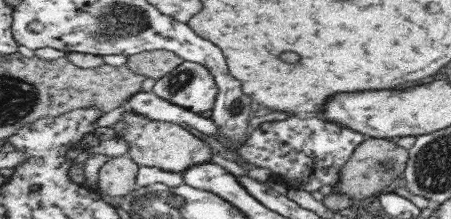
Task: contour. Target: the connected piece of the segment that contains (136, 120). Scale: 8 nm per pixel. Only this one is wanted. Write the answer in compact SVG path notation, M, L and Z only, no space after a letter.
M129 106L121 122L110 127L122 134L118 138L128 142L128 155L140 167L156 167L166 172L184 174L189 168L210 163L212 160L212 148L187 126L146 118L136 114Z

